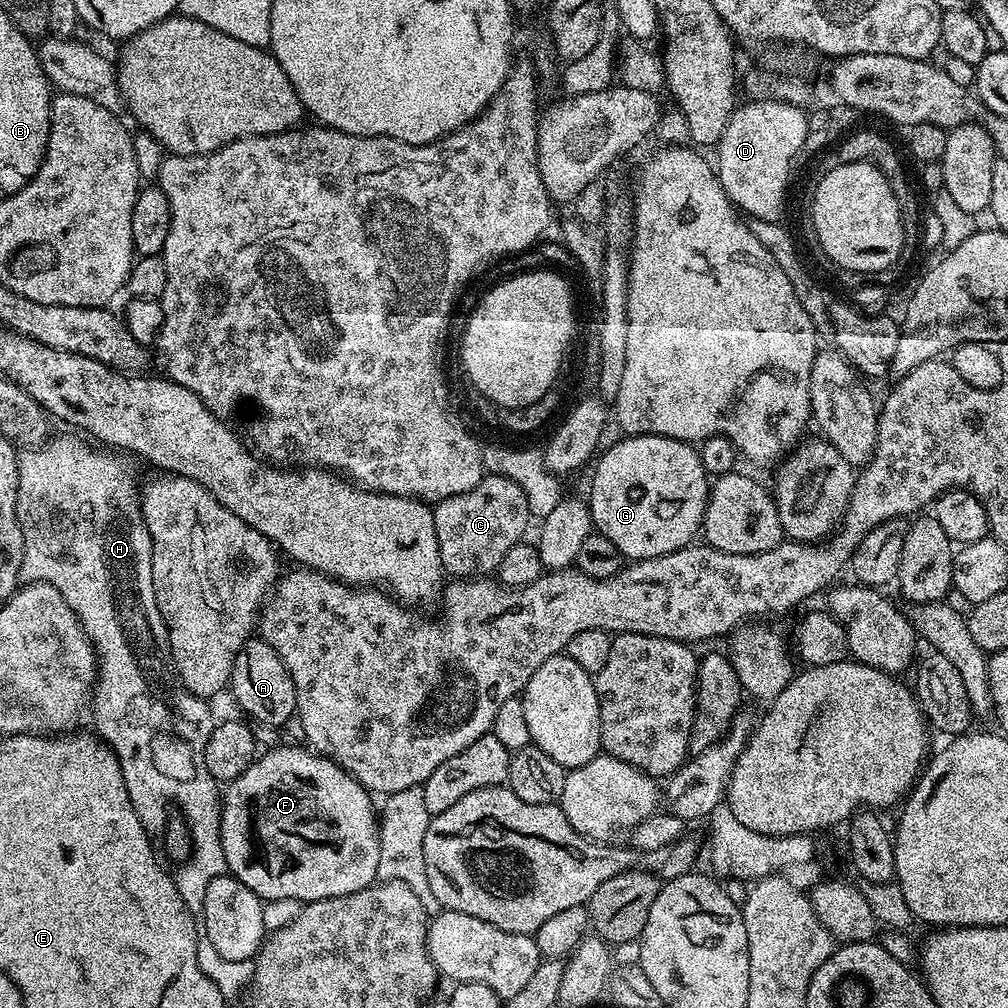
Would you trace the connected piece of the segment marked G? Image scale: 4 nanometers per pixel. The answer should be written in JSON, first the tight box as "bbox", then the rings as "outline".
{"bbox":[586,436,710,562],"outline":[[[628,436],[620,439],[624,440],[618,441],[613,448],[605,447],[604,457],[602,452],[595,461],[592,493],[586,496],[595,531],[610,538],[621,557],[632,562],[653,560],[689,547],[701,531],[710,491],[710,473],[702,466],[699,451],[689,441],[669,436]]]}

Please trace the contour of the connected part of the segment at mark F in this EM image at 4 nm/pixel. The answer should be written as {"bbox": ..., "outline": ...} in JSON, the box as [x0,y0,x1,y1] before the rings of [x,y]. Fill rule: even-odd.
{"bbox":[220,744,380,902],"outline":[[[284,744],[281,748],[272,748],[269,752],[261,751],[253,759],[246,770],[238,778],[234,778],[223,789],[222,807],[220,809],[220,845],[224,851],[225,861],[230,862],[231,875],[238,882],[247,884],[250,888],[262,889],[265,901],[273,900],[298,900],[307,902],[310,900],[325,900],[326,898],[338,898],[346,894],[354,894],[358,890],[367,888],[377,879],[378,850],[380,849],[380,825],[378,823],[377,805],[372,805],[373,797],[369,789],[362,787],[357,780],[347,772],[343,766],[337,764],[331,755],[321,754],[311,747],[299,748],[296,744]]]}

